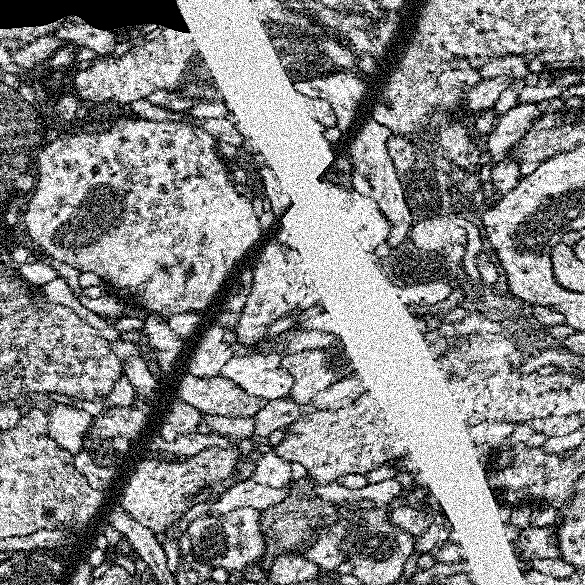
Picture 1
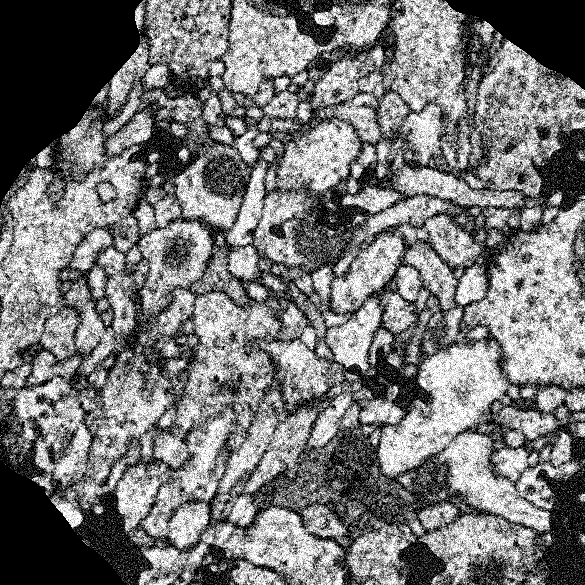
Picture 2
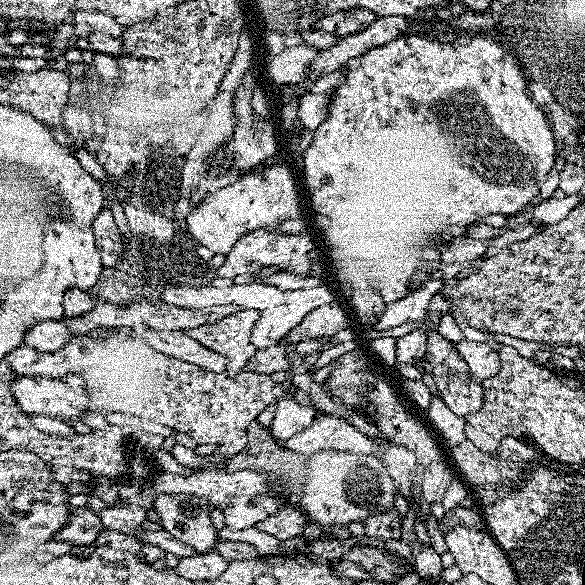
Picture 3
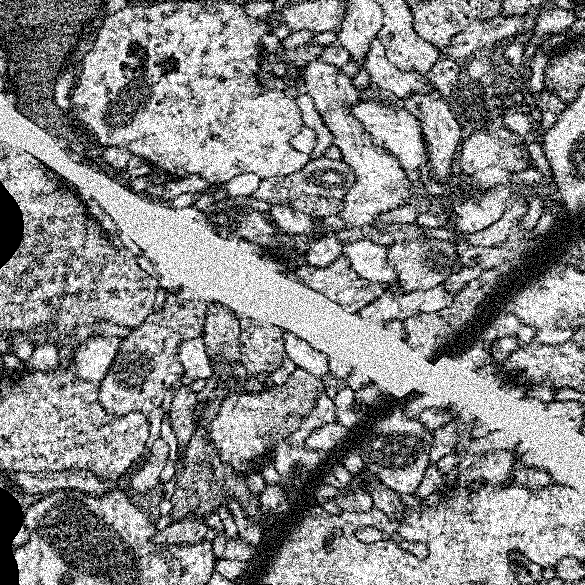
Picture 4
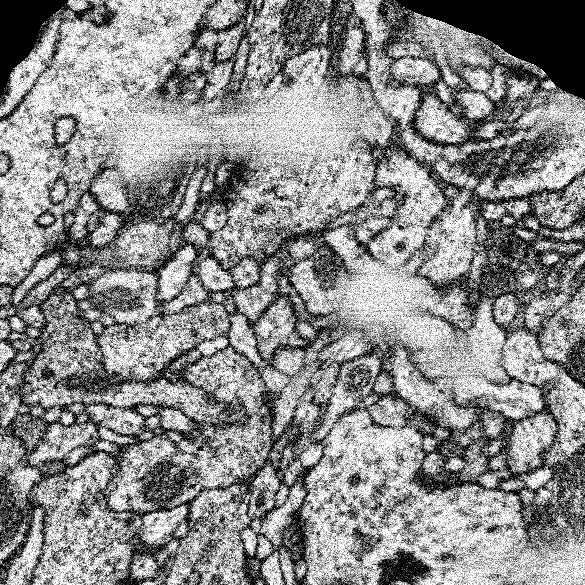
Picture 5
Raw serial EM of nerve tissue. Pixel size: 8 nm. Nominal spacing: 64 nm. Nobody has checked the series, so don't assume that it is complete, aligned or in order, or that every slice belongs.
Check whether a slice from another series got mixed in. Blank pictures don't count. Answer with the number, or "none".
none

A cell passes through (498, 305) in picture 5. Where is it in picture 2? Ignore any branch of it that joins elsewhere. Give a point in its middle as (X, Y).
(431, 517)

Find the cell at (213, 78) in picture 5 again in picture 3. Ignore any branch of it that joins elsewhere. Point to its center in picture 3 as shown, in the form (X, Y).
(128, 519)

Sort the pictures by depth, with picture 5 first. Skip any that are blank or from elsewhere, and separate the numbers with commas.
5, 4, 1, 3, 2

